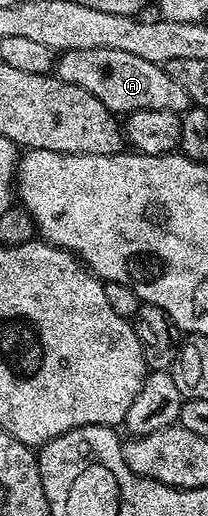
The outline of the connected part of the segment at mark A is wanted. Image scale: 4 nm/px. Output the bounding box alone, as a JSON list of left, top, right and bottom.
[54,48,190,113]

